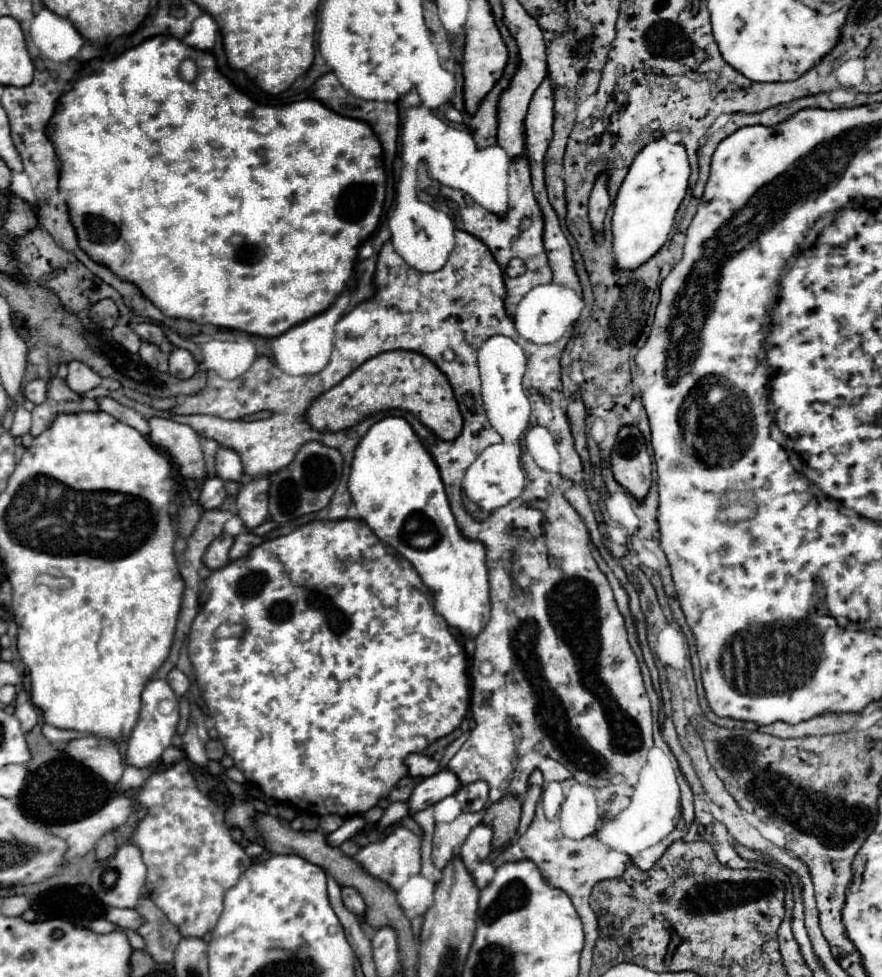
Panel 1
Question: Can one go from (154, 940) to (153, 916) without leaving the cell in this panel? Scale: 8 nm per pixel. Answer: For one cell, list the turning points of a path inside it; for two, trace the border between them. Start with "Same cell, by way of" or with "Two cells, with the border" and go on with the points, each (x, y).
Same cell, by way of (155, 928)

